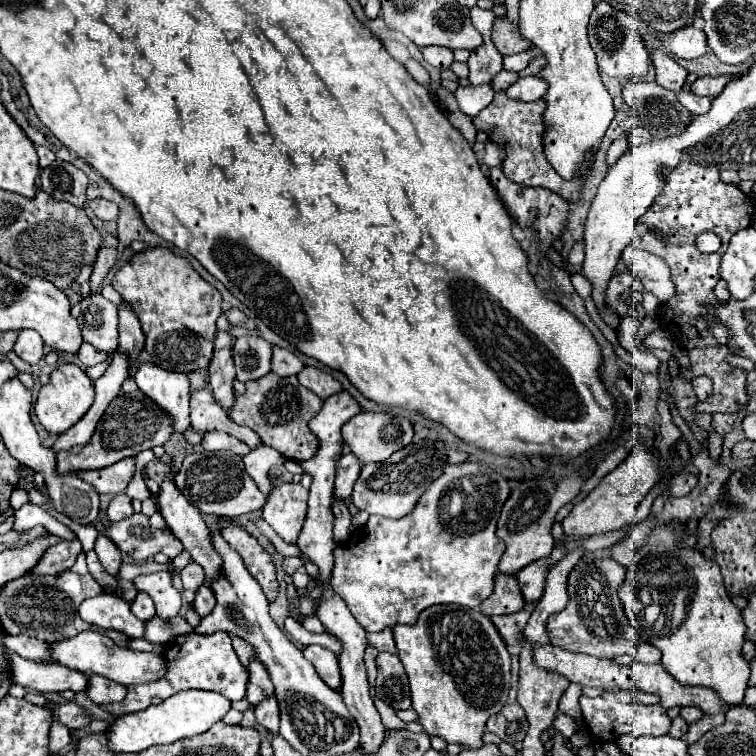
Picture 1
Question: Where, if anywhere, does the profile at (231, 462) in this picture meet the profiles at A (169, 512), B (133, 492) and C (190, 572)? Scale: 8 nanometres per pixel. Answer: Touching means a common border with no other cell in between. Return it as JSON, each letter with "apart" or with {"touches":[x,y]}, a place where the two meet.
{"A":{"touches":[185,496]},"B":"apart","C":"apart"}

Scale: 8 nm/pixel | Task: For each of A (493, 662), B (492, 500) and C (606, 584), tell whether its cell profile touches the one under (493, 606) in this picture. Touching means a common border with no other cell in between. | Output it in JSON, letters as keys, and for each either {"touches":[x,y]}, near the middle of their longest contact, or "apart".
{"A":{"touches":[482,612]},"B":{"touches":[492,590]},"C":"apart"}

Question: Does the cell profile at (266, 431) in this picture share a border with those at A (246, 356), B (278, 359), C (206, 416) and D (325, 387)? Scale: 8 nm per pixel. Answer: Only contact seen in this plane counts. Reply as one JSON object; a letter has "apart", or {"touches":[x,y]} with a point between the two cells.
{"A":{"touches":[257,378]},"B":{"touches":[281,376]},"C":{"touches":[245,426]},"D":{"touches":[308,388]}}

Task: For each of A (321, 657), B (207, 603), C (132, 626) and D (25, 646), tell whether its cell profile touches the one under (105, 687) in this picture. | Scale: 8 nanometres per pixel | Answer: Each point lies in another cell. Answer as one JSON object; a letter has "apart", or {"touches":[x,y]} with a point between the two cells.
{"A":"apart","B":"apart","C":"apart","D":"apart"}

